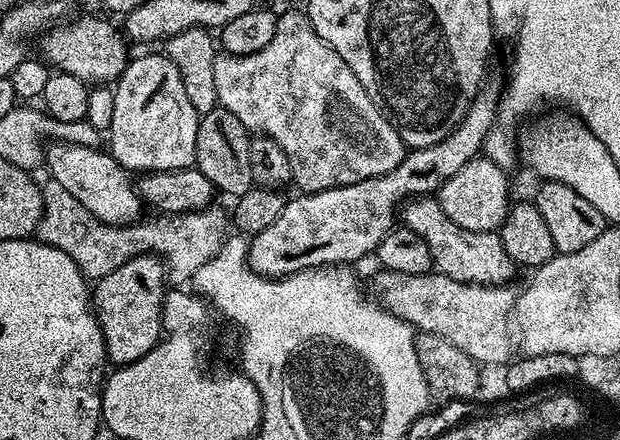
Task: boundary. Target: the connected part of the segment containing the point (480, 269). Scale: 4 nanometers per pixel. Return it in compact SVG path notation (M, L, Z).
M415 197L405 204L400 211L400 219L404 226L416 233L428 245L431 264L437 274L452 277L452 281L478 283L489 287L501 287L511 282L516 265L508 253L504 253L504 245L497 231L473 231L460 229L456 221L448 221L448 213L440 209L437 198Z

